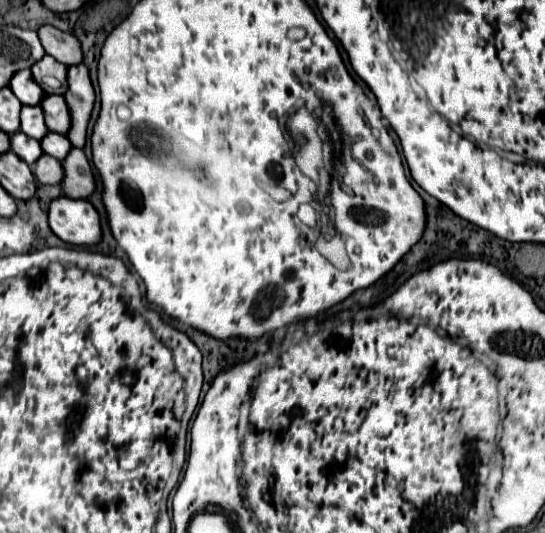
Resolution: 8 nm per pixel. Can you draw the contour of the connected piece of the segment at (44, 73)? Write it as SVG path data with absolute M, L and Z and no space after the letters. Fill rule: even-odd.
M45 55L39 63L35 63L35 65L31 67L31 73L33 73L35 81L39 81L43 87L45 87L45 83L43 83L45 77L55 77L55 79L59 79L61 83L67 83L67 65L51 59L49 55Z

